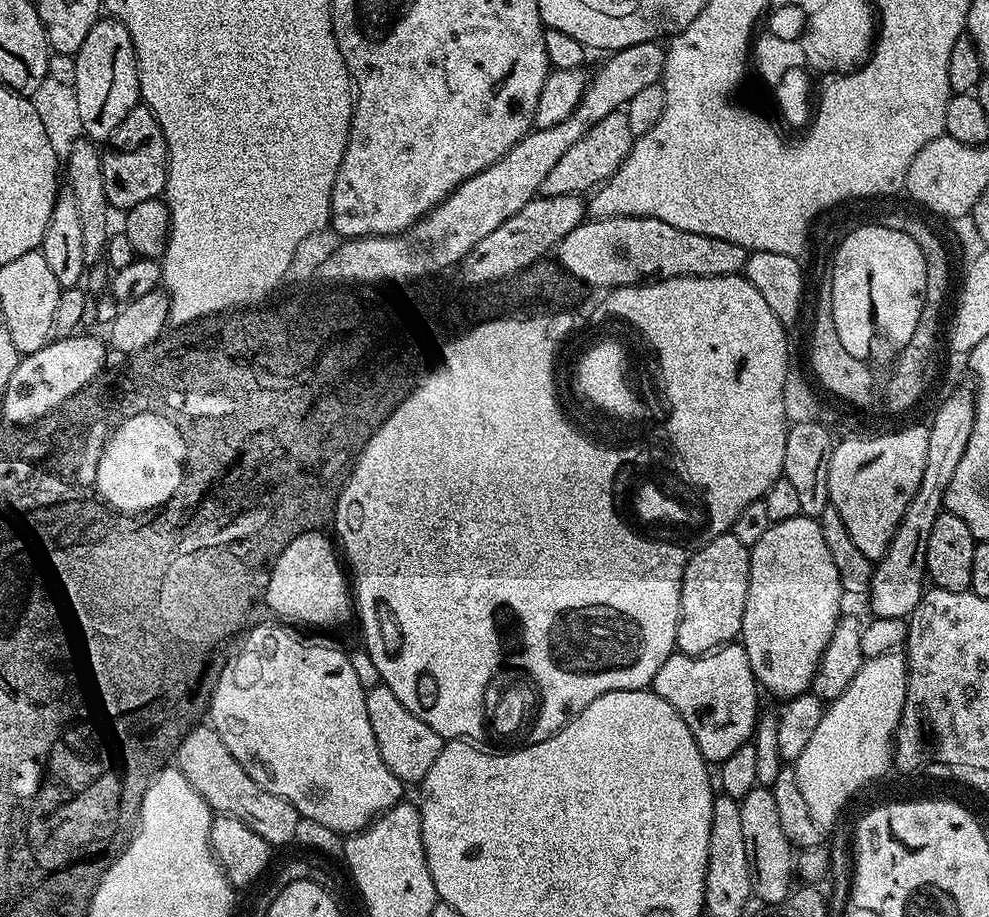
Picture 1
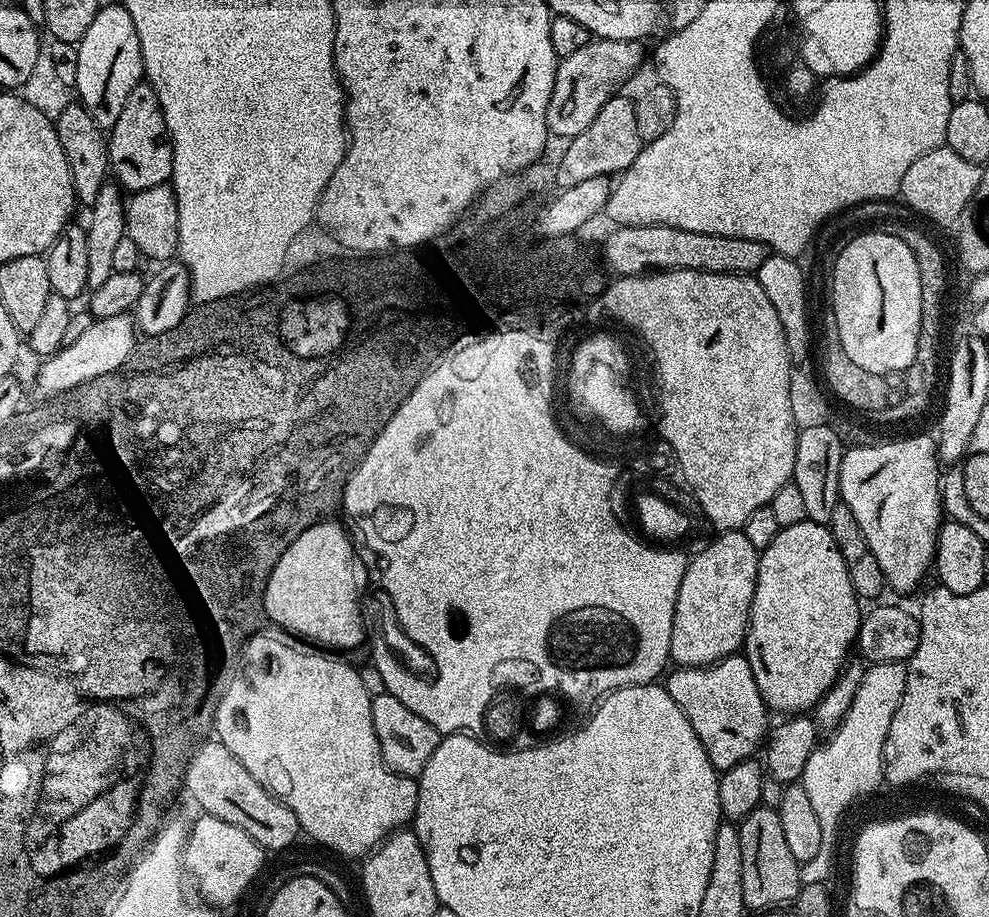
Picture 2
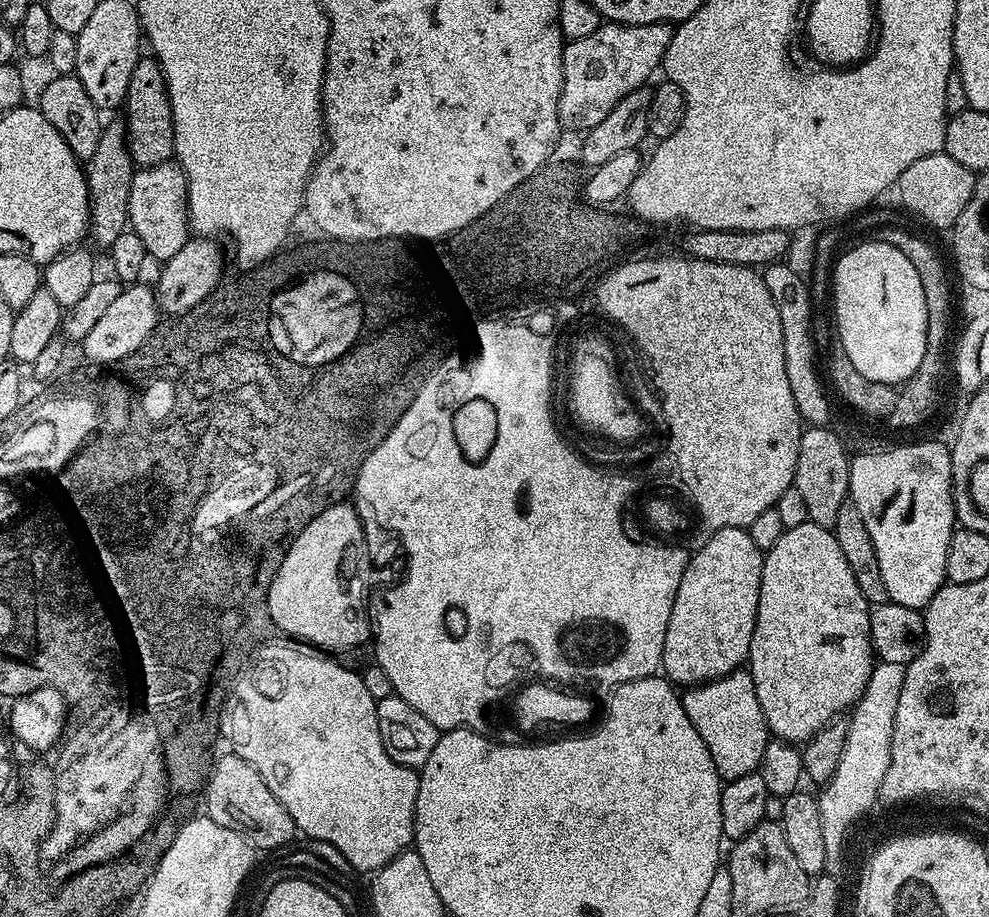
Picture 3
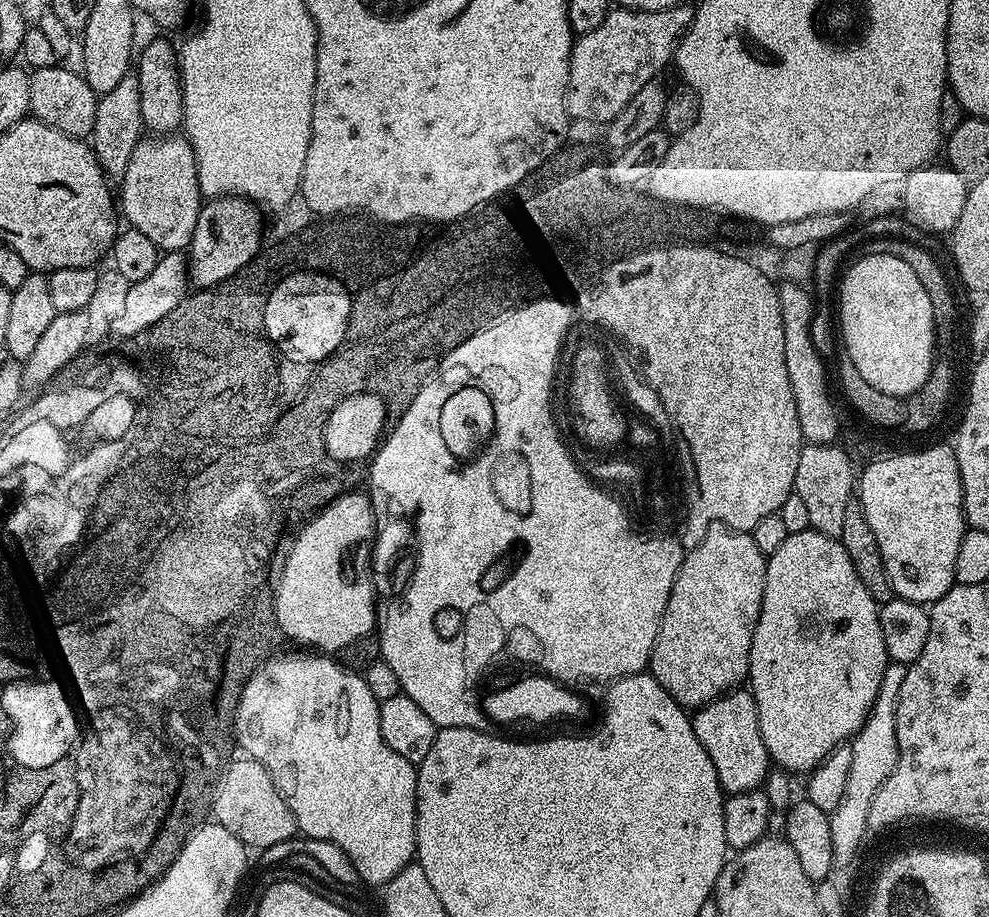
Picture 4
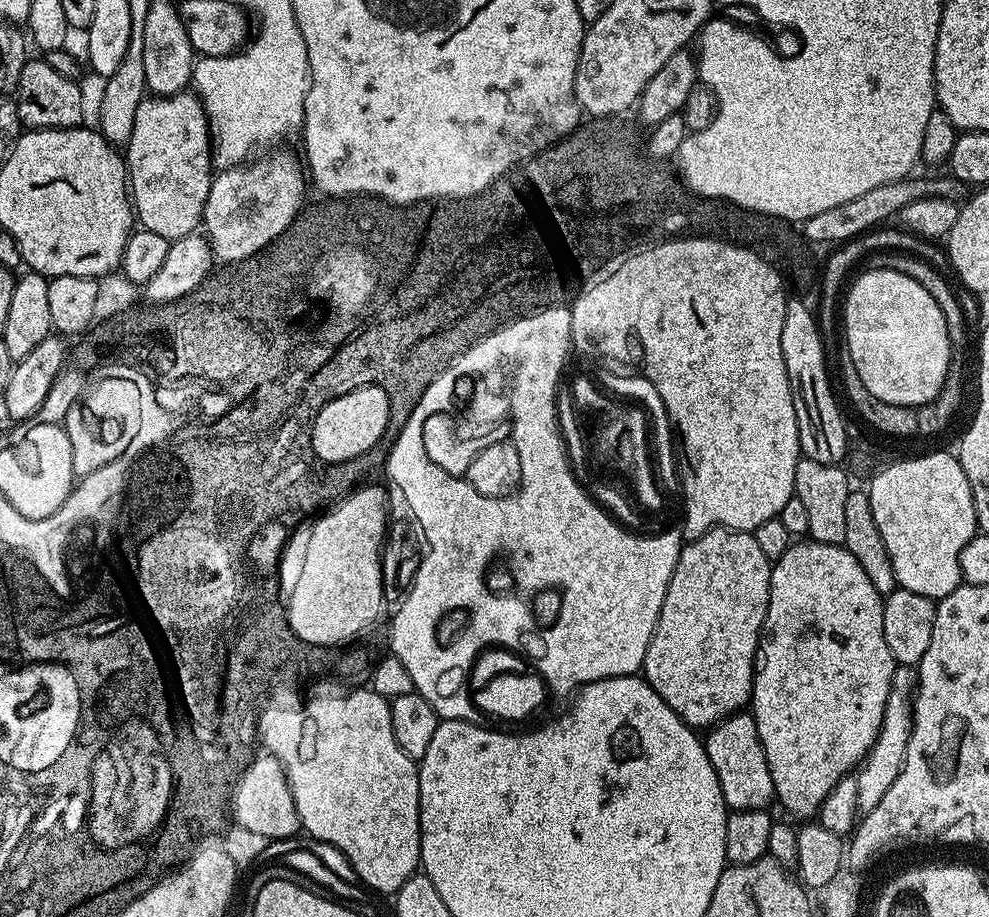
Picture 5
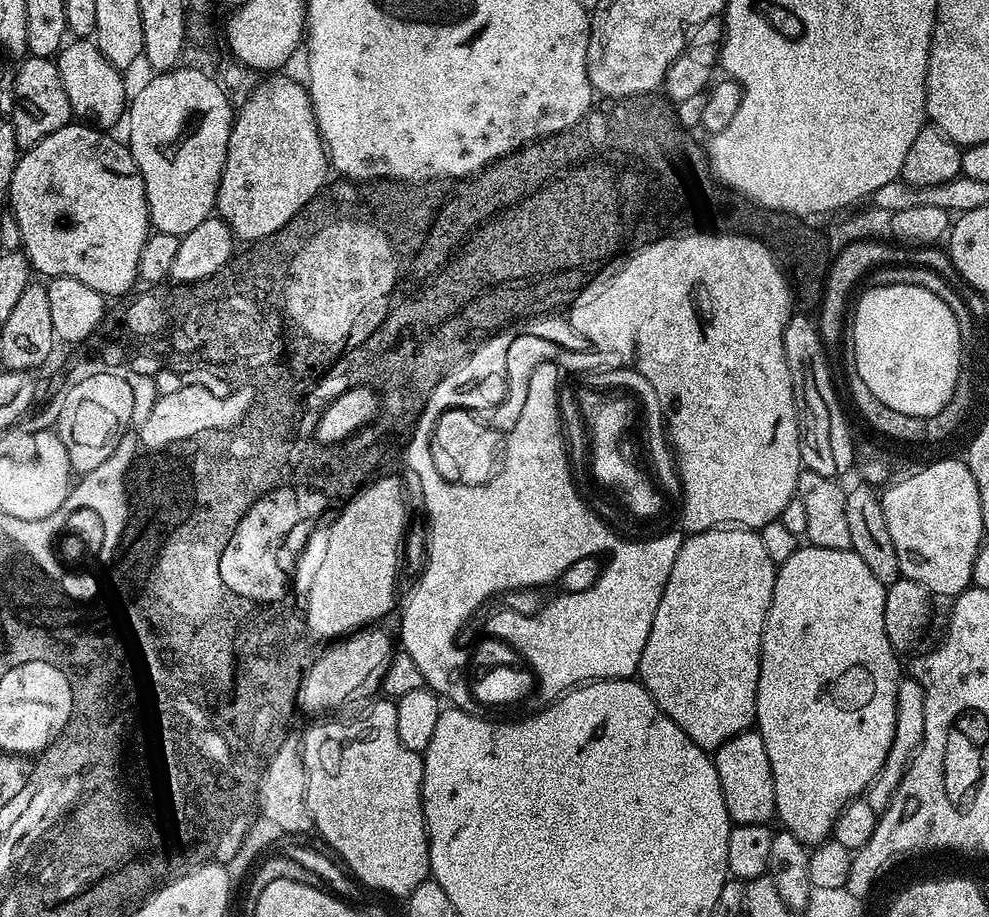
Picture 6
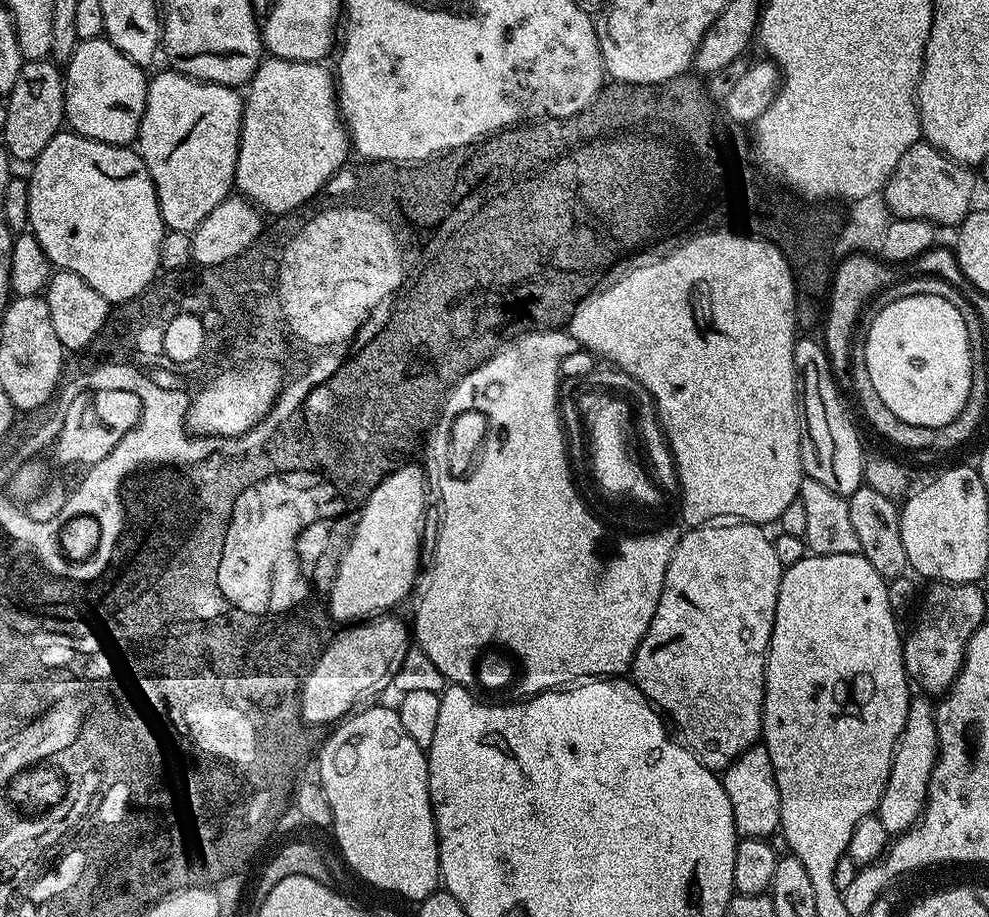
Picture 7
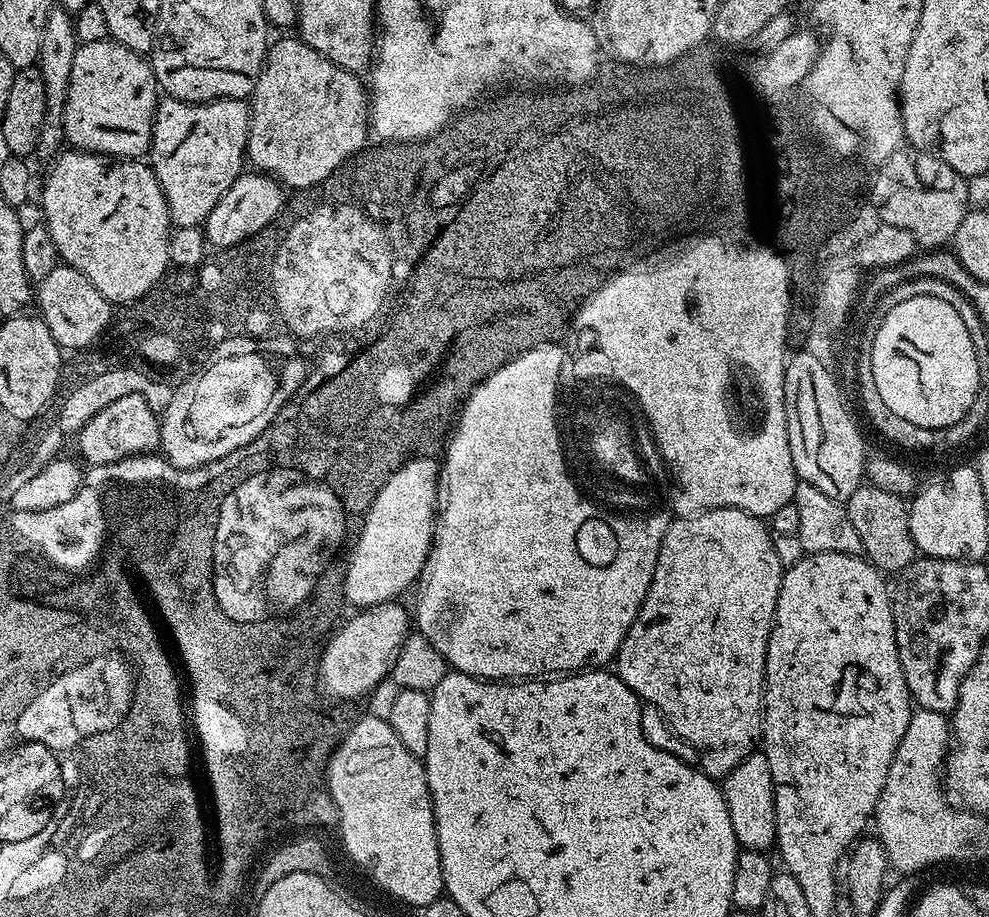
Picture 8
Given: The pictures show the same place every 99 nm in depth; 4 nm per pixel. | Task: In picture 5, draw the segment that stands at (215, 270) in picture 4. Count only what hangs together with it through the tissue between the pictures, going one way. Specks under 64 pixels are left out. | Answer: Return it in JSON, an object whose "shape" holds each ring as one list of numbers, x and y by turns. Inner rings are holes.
{"shape":[[284,150,273,151,263,158,253,159,243,166,225,168,213,175,210,194,206,198,206,206,204,207,202,232,207,239,209,253,215,259,217,256,221,260,219,262,221,265,238,263,240,260,250,258,256,252,262,251,264,247,278,239,299,215,302,205,305,203,304,180,306,184,306,172,297,157,296,161,290,153,280,151]]}

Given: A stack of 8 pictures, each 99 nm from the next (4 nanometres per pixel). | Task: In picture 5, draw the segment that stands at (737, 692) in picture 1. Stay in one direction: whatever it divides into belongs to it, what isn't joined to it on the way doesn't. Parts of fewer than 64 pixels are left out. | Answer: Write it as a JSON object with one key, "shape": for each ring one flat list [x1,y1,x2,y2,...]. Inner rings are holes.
{"shape":[[741,710,715,725,707,733,704,749,718,774,722,798,731,811,765,810,776,800,774,778,770,778,770,766,766,762,766,754,758,738,756,719,751,711]]}

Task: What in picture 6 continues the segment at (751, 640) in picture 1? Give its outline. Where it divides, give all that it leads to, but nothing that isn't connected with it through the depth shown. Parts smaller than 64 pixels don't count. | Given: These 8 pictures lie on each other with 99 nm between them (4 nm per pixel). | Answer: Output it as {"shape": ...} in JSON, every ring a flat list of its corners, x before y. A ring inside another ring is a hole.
{"shape":[[811,546,797,547,786,562,778,565,772,605,766,618,766,626,762,634,760,647,760,673,758,674,758,694,756,695,755,731,759,732,762,742,766,746,766,758,770,758,770,770,774,774,774,798,776,799,776,816,783,827,794,838,802,843,815,846,824,843,832,834,836,819,840,811,850,801,863,797,868,787,876,781,877,774,882,770,886,758,894,742,896,729,896,707,898,706,898,686,902,679,898,653,892,648,890,638,886,634,886,621,883,611,886,605,886,585,874,578,870,566,858,558,858,554,851,550,826,550]]}

